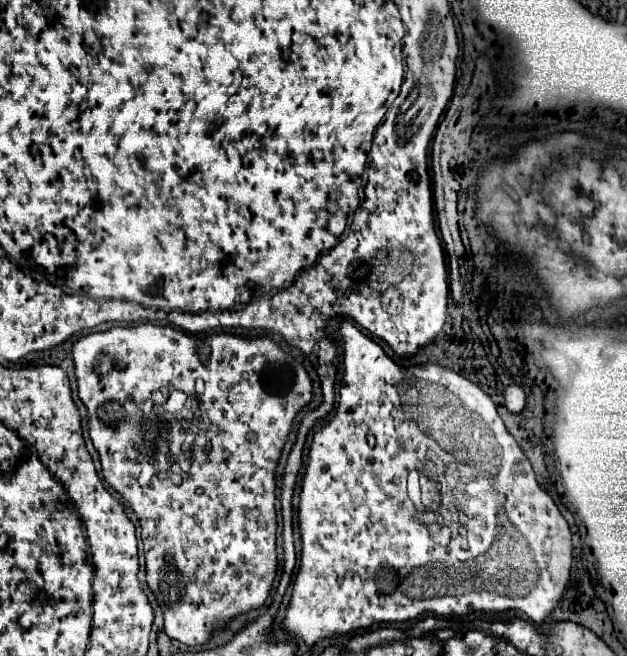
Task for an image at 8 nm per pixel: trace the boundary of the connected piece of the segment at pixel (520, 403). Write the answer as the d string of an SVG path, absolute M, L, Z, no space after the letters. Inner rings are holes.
M510 384L510 386L506 388L504 396L506 396L506 402L504 402L504 404L506 404L506 408L508 408L510 412L522 412L522 408L524 408L524 404L526 404L526 394L524 394L522 386Z

